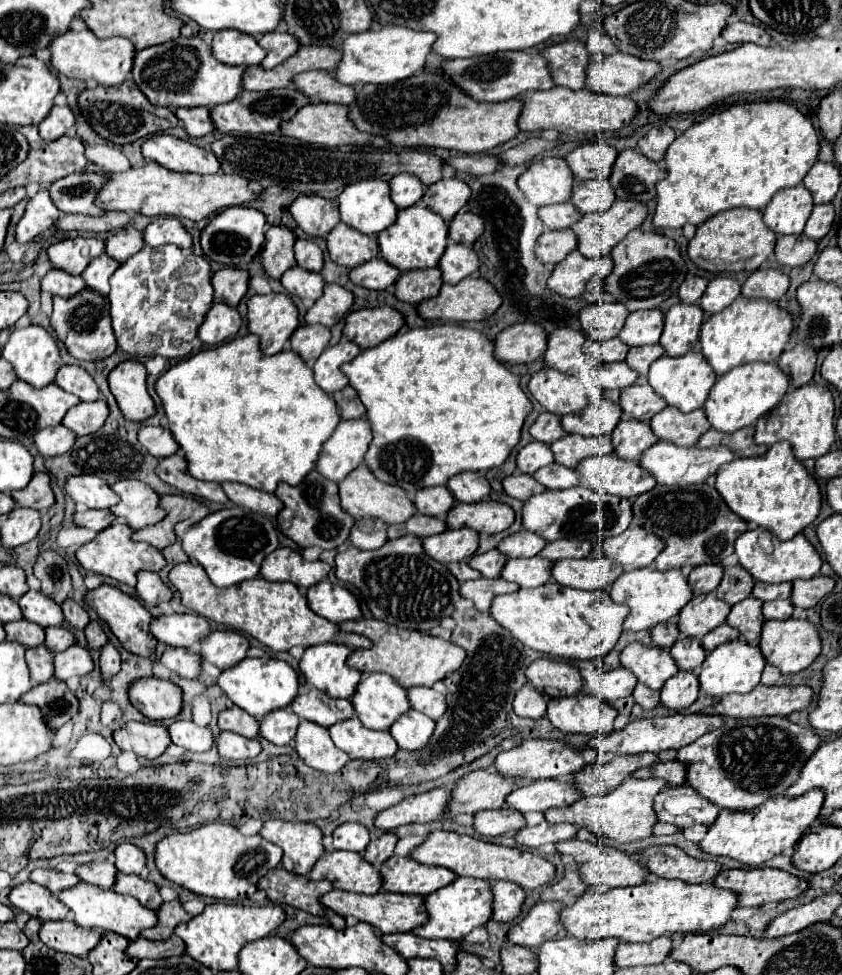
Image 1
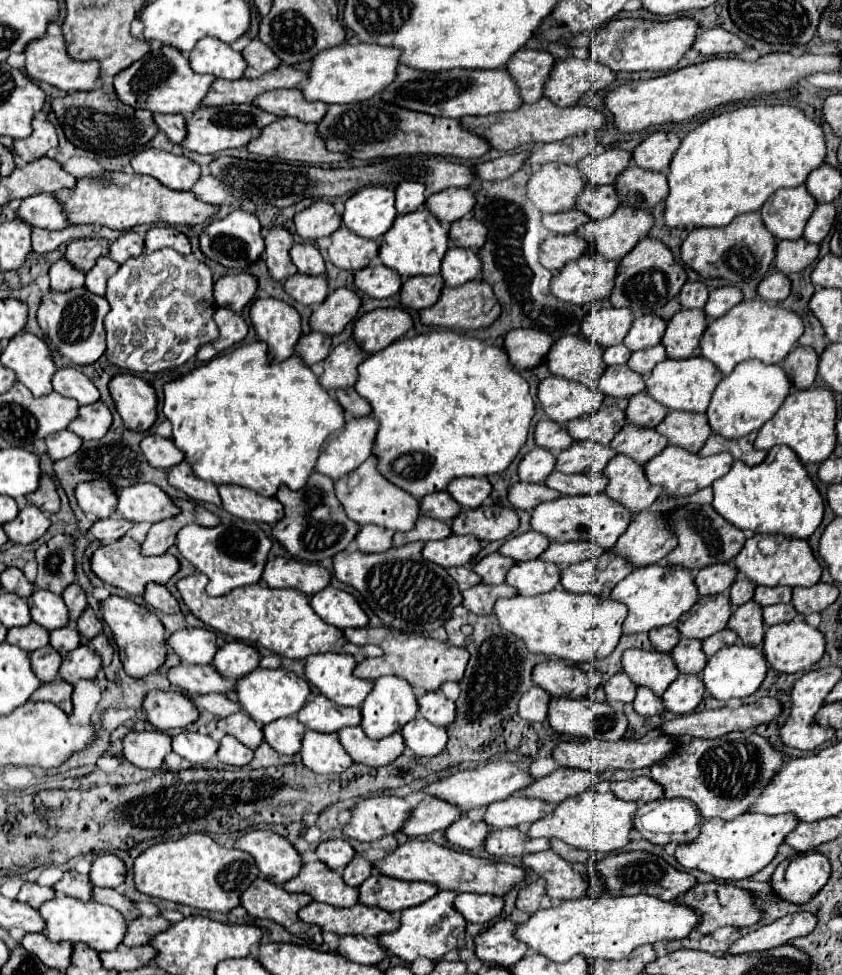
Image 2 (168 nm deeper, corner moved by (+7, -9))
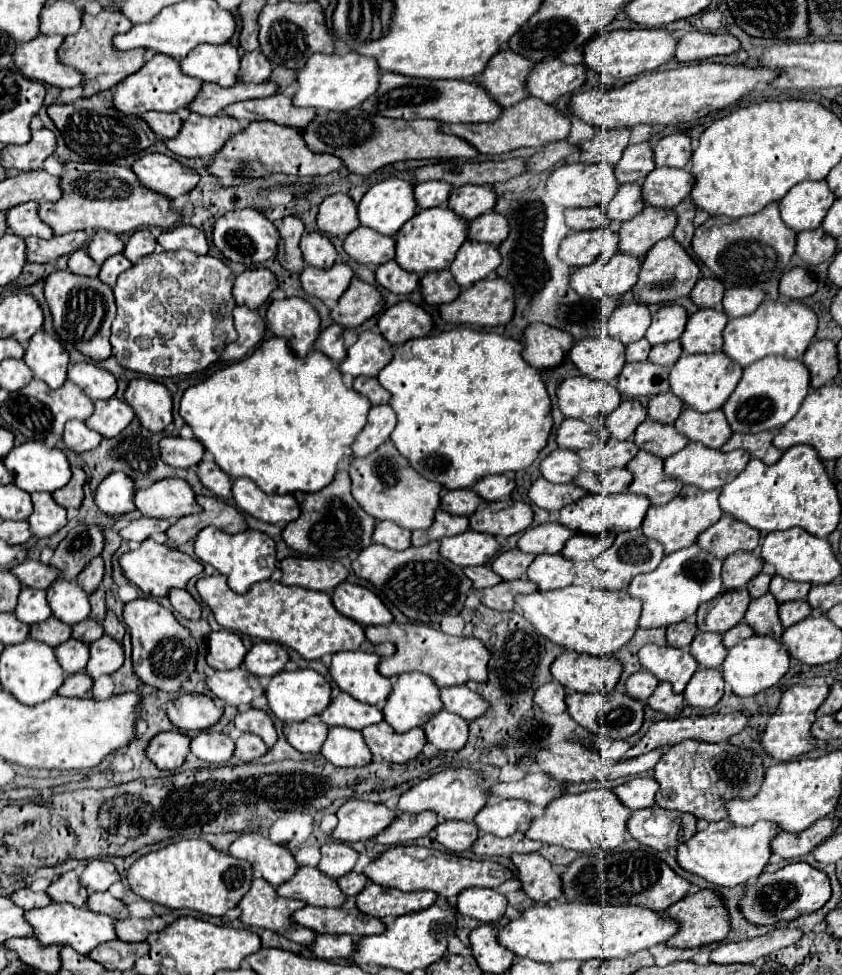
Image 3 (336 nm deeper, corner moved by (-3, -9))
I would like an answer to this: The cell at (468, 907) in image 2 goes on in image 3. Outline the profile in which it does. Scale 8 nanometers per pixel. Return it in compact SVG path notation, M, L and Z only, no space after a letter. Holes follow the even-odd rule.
M468 888L458 894L458 912L480 922L496 922L504 916L508 900L496 890Z

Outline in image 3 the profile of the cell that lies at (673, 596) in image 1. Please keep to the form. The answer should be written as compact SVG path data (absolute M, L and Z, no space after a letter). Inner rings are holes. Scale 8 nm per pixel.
M694 544L690 548L682 548L678 552L668 554L656 570L636 576L630 582L628 592L632 594L632 598L642 600L642 616L638 622L640 628L670 626L674 622L684 622L694 616L700 604L716 598L722 592L720 568L722 560L710 556Z

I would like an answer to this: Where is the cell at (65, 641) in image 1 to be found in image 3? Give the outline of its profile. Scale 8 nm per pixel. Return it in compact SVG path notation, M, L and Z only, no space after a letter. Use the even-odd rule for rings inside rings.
M86 618L86 620L78 622L76 626L72 626L72 638L80 640L80 642L84 642L84 644L90 644L90 642L102 638L102 634L104 634L102 626L100 626L98 622L90 620L90 618Z

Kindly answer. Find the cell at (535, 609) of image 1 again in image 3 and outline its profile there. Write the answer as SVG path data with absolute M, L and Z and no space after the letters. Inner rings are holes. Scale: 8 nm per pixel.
M566 586L550 592L534 592L526 596L516 596L516 606L532 626L544 634L550 642L568 648L578 654L590 656L612 656L618 652L636 632L640 618L640 600L632 598L626 590L606 592L584 586Z

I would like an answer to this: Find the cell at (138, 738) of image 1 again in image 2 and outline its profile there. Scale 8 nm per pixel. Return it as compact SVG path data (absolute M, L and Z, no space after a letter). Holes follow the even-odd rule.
M132 730L124 738L124 758L138 768L158 770L168 752L172 752L172 736L166 732Z

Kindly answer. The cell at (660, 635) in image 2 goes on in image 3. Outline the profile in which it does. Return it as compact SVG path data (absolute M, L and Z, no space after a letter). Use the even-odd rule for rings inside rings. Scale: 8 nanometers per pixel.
M684 620L684 622L672 624L666 630L666 640L674 648L686 648L686 646L690 646L690 642L694 640L694 636L696 636L696 624L692 620Z

